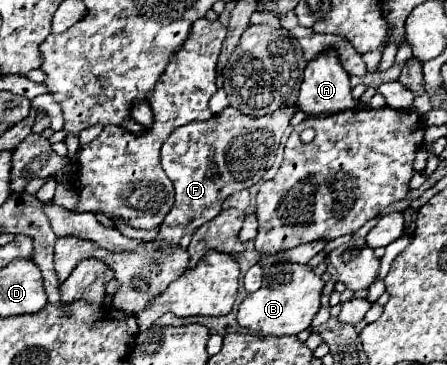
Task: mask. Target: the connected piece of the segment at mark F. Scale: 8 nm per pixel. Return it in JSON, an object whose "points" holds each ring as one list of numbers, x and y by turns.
{"points":[[225,107,207,121,195,121,175,129,161,147,161,165,175,185,175,203,153,241,169,243,175,249,183,235,195,233,203,223,217,217,221,203,231,193,259,183,275,161,281,135,293,113,293,107,287,107,253,119,235,107]]}

